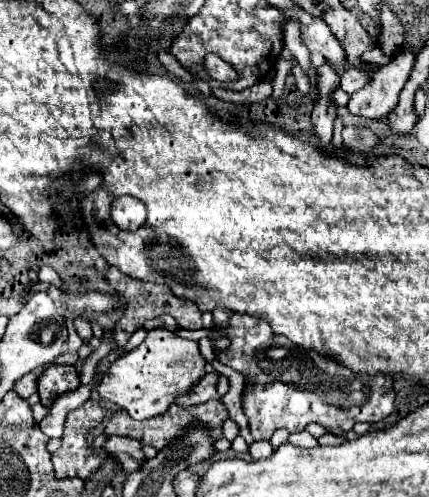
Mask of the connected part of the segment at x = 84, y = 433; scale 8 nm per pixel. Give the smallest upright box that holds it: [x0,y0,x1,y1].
[52,400,104,480]

